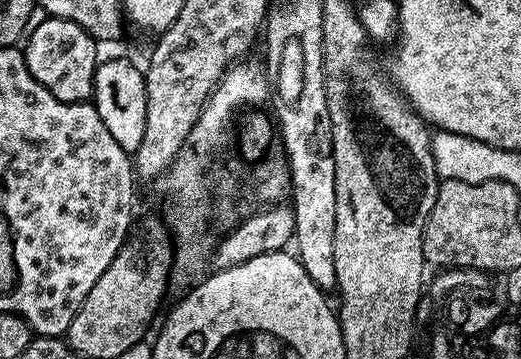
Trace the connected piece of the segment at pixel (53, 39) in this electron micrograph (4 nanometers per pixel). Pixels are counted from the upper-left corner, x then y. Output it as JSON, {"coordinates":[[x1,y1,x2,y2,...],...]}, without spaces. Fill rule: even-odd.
{"coordinates":[[47,16,45,20,29,30,24,45,28,67,35,79,56,99,71,103,85,102,94,91,94,72,100,64,99,46,95,38,76,23,62,17]]}

